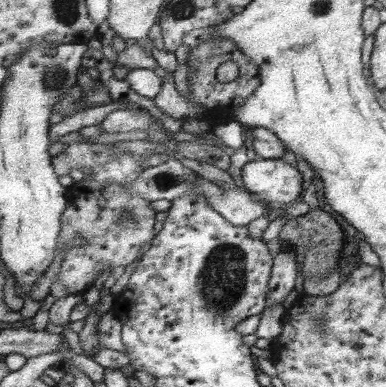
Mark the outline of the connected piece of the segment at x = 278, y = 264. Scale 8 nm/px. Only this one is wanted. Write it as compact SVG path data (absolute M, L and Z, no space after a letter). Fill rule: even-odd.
M283 247L274 258L268 296L269 306L284 303L287 300L297 286L299 270L297 251L293 247Z

